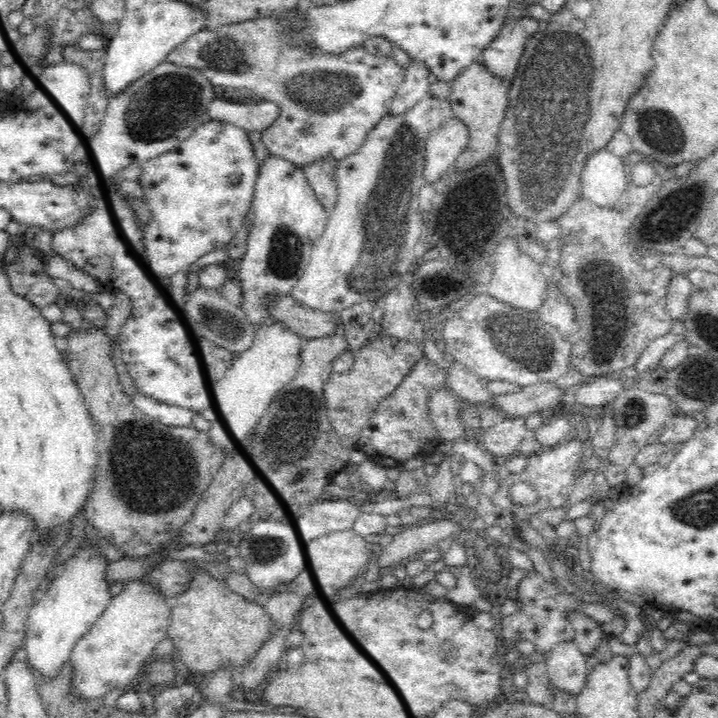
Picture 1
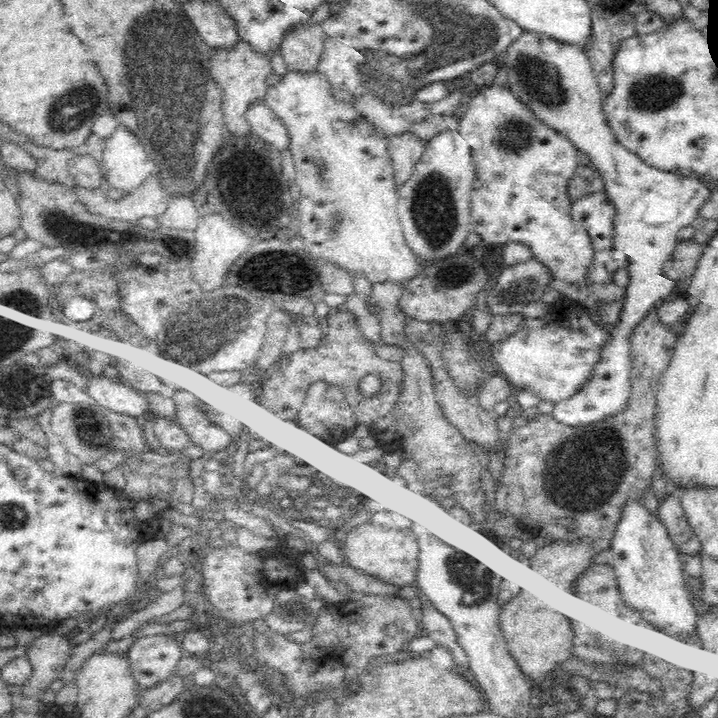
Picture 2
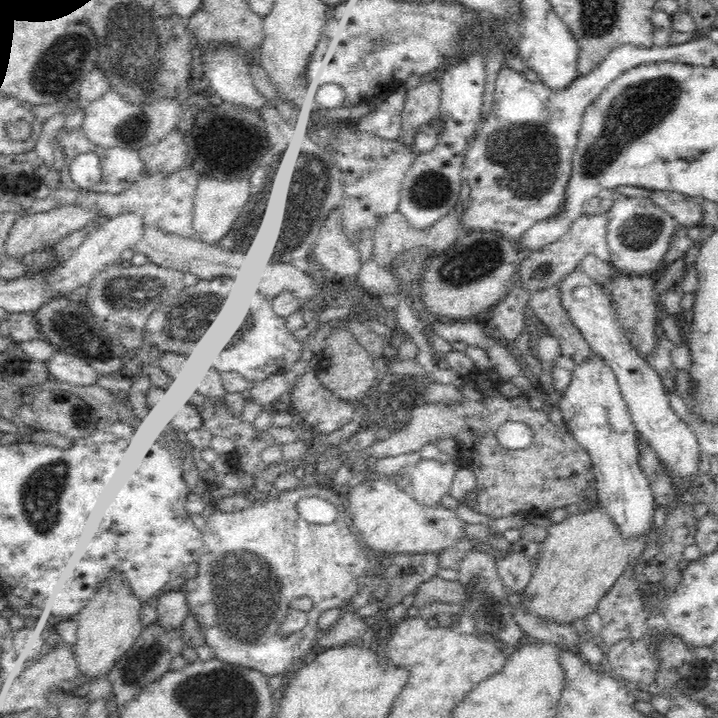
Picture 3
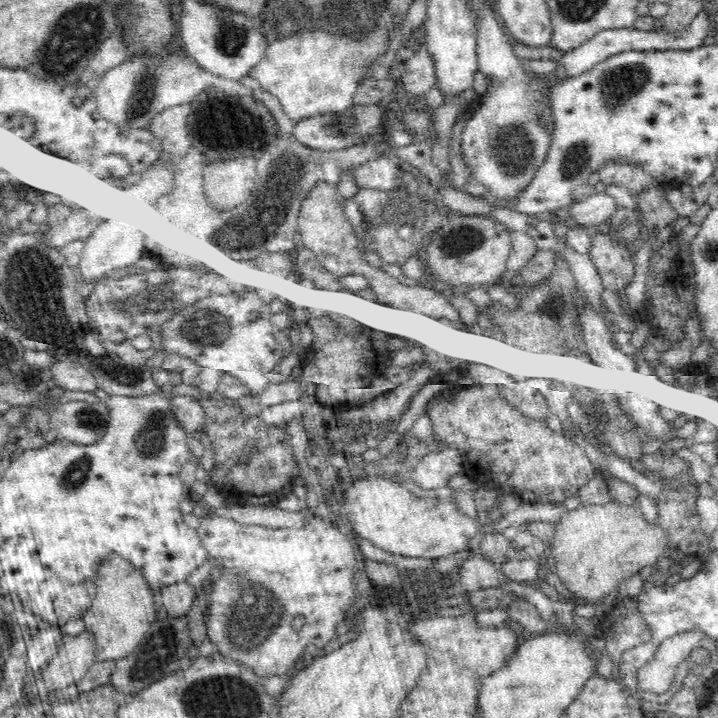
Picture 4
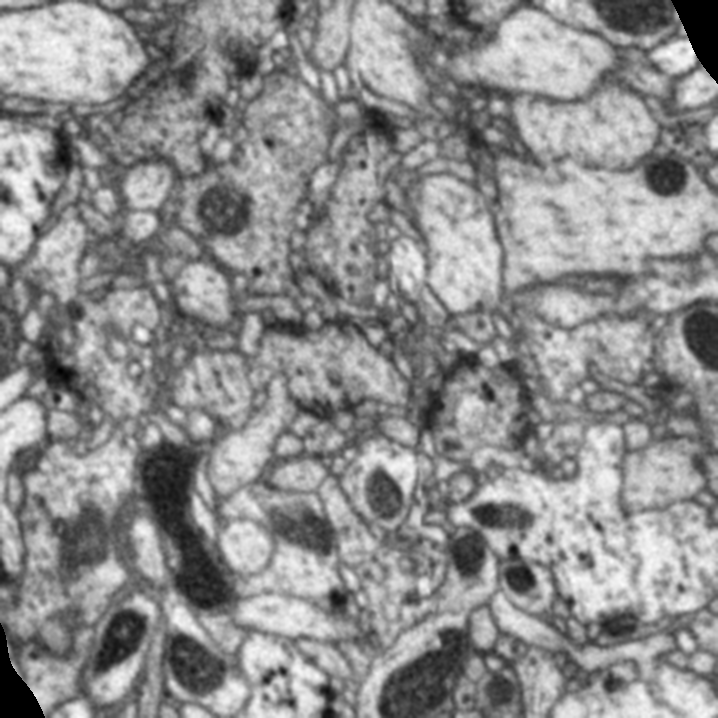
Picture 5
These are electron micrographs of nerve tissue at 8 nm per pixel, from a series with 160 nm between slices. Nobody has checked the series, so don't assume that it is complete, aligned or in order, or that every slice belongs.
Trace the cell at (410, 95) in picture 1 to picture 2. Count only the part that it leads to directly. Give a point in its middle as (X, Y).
(303, 52)

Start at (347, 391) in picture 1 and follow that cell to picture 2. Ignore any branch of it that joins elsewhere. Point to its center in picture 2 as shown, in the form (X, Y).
(345, 356)

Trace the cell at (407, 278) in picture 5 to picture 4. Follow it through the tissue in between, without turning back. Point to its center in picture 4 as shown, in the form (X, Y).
(433, 471)

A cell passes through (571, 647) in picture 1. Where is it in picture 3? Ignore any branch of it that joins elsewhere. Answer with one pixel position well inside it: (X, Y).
(172, 609)

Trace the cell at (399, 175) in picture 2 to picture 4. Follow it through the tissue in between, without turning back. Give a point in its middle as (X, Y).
(419, 78)

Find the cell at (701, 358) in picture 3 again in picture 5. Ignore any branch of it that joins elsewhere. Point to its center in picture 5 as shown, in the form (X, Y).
(69, 51)

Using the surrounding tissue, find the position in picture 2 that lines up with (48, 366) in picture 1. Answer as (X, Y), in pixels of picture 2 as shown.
(690, 369)

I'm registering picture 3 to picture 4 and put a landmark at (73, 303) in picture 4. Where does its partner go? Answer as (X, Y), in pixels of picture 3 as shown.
(80, 289)

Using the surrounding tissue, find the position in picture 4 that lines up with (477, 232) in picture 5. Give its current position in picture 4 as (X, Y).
(419, 533)

